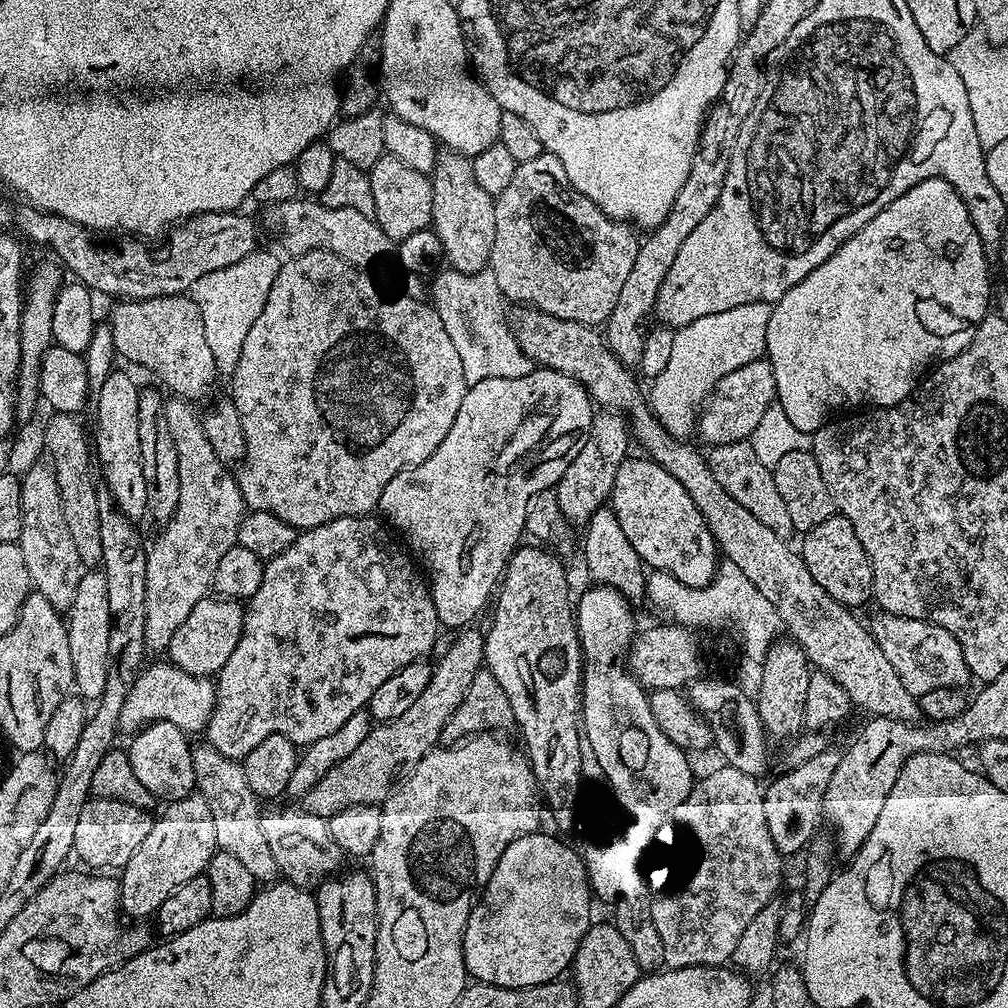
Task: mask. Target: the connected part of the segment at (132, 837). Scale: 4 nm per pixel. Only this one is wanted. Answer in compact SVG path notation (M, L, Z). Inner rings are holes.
M101 796L90 798L86 806L82 806L82 814L78 818L78 826L74 829L74 856L82 863L89 864L92 870L123 870L126 862L130 862L134 850L150 834L153 817L138 806L130 806L126 802L118 802Z

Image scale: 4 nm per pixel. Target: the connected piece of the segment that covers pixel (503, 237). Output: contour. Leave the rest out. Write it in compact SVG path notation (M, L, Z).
M545 151L538 158L530 158L530 162L517 164L513 180L506 185L506 190L502 190L502 194L498 194L494 199L496 201L494 206L494 246L488 262L494 278L498 278L499 295L509 296L510 299L517 300L517 305L537 308L539 312L545 312L554 318L593 326L603 325L607 321L608 315L614 310L614 302L618 302L618 293L622 291L622 286L626 283L626 278L634 267L634 258L638 258L641 237L638 235L637 229L629 226L623 220L610 218L605 212L598 210L598 206L594 206L594 202L590 202L590 198L586 198L586 194L574 190L570 178L566 178L566 170L562 170L562 162L558 162L558 158L554 158L554 154Z

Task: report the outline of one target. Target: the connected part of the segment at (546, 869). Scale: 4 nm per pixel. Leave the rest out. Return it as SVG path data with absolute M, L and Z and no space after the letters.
M544 830L531 832L528 836L523 836L514 842L510 842L510 846L506 846L502 858L498 858L498 866L494 866L494 874L490 874L488 884L479 893L476 903L472 905L472 913L466 922L466 930L464 931L464 961L466 962L468 975L473 981L508 988L534 987L555 981L557 978L563 977L571 969L572 960L576 957L578 946L594 923L594 917L592 917L594 897L591 888L588 887L588 875L584 869L581 853L577 849L575 852L574 849L567 848L562 841L555 840L552 836L547 836L546 832Z

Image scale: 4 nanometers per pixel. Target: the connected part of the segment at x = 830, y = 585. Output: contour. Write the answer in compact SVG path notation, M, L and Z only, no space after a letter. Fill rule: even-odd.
M839 514L826 518L826 522L818 522L818 526L803 533L804 548L802 555L810 574L814 574L814 582L830 594L838 603L846 608L860 610L867 600L873 599L872 594L872 567L870 558L858 542L858 534L854 534L854 526Z

